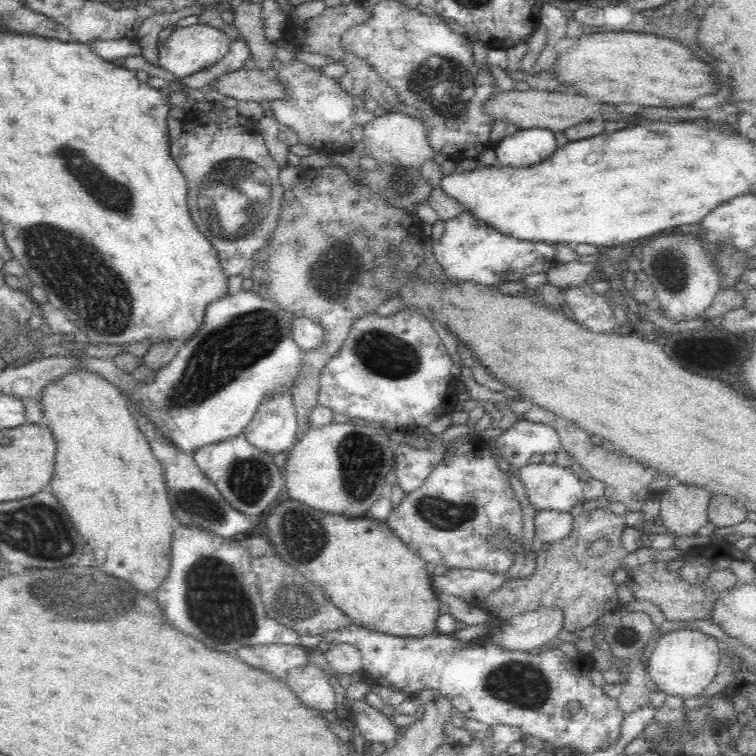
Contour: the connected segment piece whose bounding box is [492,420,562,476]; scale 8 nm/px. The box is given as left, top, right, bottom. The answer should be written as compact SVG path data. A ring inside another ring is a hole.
M518 420L510 430L502 432L492 446L498 450L500 458L512 466L508 472L510 476L520 472L522 466L530 464L534 454L562 452L562 440L552 426L534 424L528 420Z

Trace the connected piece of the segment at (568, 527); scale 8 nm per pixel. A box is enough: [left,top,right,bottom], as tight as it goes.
[536,510,574,544]

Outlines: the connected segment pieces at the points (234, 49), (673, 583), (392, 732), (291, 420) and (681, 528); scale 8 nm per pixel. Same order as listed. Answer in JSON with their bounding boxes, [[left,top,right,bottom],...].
[[180,34,252,90],[626,562,736,622],[348,700,400,750],[246,394,298,456],[660,482,712,536]]

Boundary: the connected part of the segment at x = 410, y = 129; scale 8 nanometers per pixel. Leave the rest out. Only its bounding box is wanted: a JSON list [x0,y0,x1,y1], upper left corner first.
[364,112,434,166]

